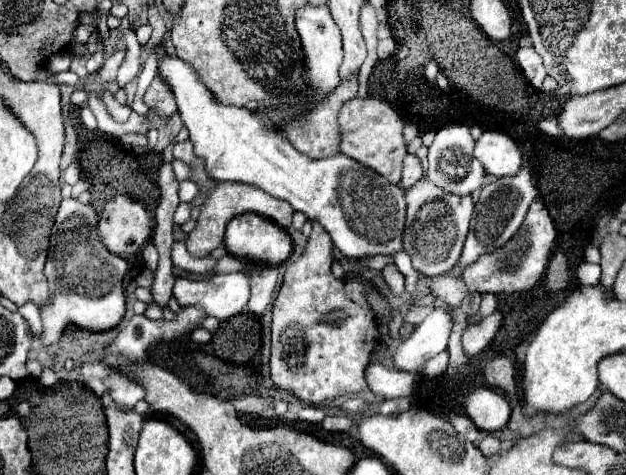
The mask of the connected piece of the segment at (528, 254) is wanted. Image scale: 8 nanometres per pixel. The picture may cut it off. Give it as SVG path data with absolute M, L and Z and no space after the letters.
M534 199L522 227L516 231L516 237L508 241L508 245L502 245L496 249L496 253L488 253L484 257L478 257L476 263L468 265L462 273L462 281L468 287L468 291L478 291L478 293L516 293L516 291L526 291L534 287L534 283L542 277L548 265L548 255L550 247L556 239L556 229L552 223L552 217L544 203L540 199Z

